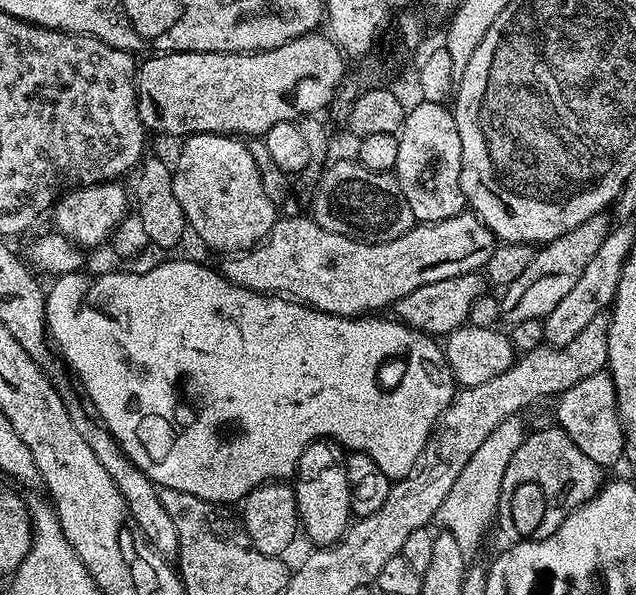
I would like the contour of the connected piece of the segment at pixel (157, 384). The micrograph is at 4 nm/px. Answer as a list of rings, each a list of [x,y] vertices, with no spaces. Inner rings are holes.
[[[168,259],[153,267],[153,271],[144,273],[124,271],[90,277],[85,272],[56,276],[52,280],[55,282],[52,283],[51,289],[49,285],[46,290],[50,340],[57,346],[62,360],[66,364],[68,361],[75,368],[80,381],[78,384],[89,398],[98,420],[115,436],[125,455],[129,455],[129,459],[133,459],[133,463],[137,463],[137,467],[145,471],[150,481],[165,489],[185,491],[189,495],[197,495],[201,499],[216,503],[239,503],[259,485],[294,478],[295,468],[299,466],[305,447],[320,439],[326,439],[336,446],[344,445],[344,450],[353,453],[369,455],[369,459],[373,459],[373,463],[381,467],[386,477],[398,479],[404,477],[415,466],[417,455],[421,455],[425,443],[431,438],[431,430],[434,429],[436,421],[447,410],[457,392],[457,382],[447,361],[444,346],[440,342],[438,345],[434,336],[412,329],[411,326],[404,325],[402,321],[390,316],[383,317],[387,315],[336,317],[333,313],[322,313],[319,309],[300,304],[283,295],[258,293],[256,289],[235,285],[228,281],[222,272],[215,270],[214,273],[209,266],[198,265],[195,261]],[[386,361],[395,361],[396,367],[400,369],[399,382],[392,389],[383,389],[382,383],[379,382],[379,372]]]

